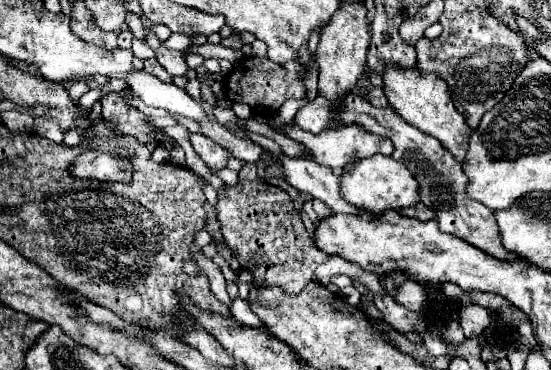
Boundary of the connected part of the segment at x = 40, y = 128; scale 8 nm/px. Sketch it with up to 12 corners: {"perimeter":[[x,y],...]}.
{"perimeter":[[36,118],[34,132],[62,142],[64,134],[56,120]]}

